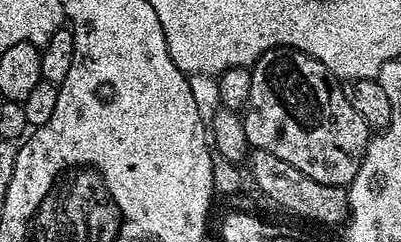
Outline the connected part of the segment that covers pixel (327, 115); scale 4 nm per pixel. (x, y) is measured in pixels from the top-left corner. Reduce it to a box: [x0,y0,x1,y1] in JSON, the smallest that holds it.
[243,46,371,187]

